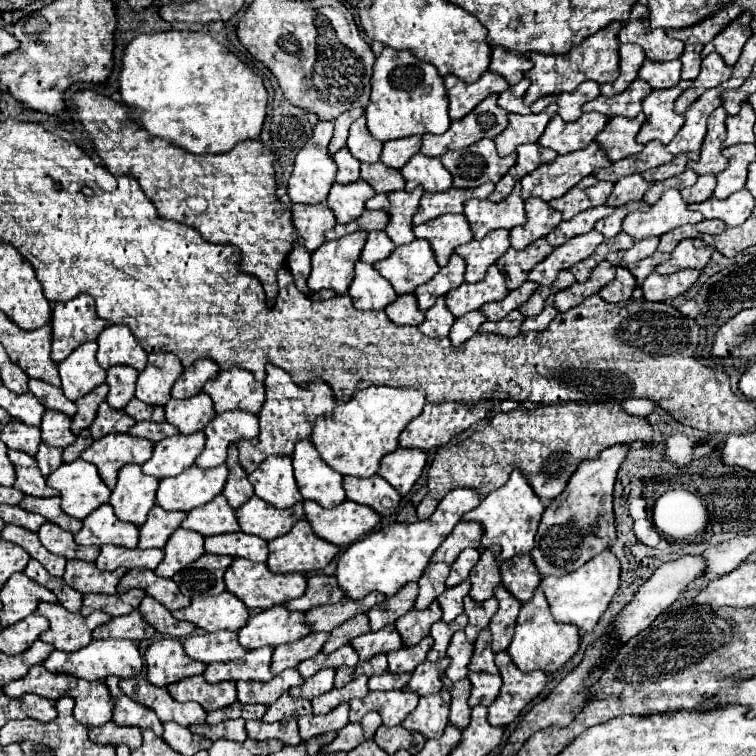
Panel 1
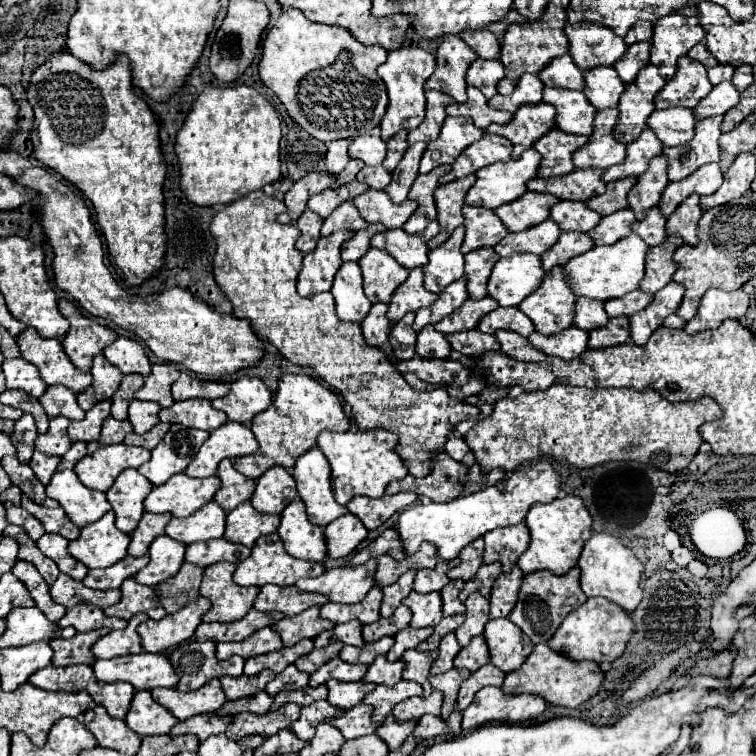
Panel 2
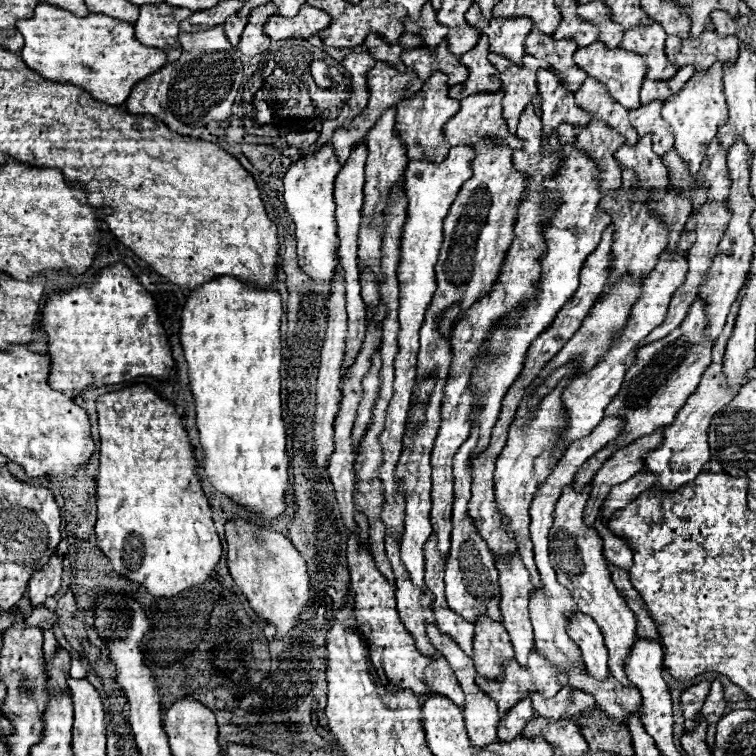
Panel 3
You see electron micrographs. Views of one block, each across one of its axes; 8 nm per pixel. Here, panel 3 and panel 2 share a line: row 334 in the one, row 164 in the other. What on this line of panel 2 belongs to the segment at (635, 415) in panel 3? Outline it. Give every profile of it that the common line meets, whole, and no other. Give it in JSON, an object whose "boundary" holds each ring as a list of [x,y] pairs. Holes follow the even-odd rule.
{"boundary":[[[722,116],[696,120],[696,134],[688,144],[664,146],[662,156],[668,158],[668,180],[678,182],[690,176],[696,168],[720,160],[720,124]]]}

